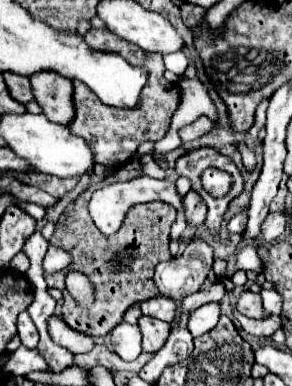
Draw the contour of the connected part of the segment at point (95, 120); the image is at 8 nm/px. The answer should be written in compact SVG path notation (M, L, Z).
M89 29L83 35L83 39L95 51L121 53L125 61L133 63L135 67L145 67L149 71L147 85L141 91L141 103L137 103L137 107L133 107L133 109L105 107L97 99L97 95L93 95L89 91L89 87L85 87L85 83L77 83L77 79L73 79L75 117L73 117L73 123L67 125L69 131L73 131L73 135L79 135L89 143L97 163L101 163L101 165L123 165L125 161L129 161L137 153L139 143L159 141L159 139L165 137L165 133L169 129L171 115L175 113L175 109L179 105L181 92L177 83L170 83L163 77L165 65L163 65L163 55L161 53L145 53L137 45L127 43L127 41L119 39L117 35L113 35L111 31L105 31L105 29Z

